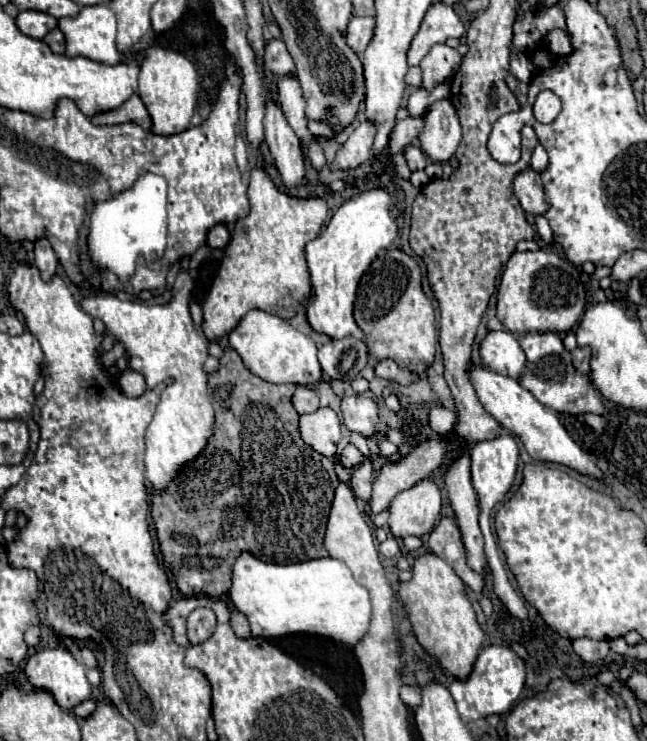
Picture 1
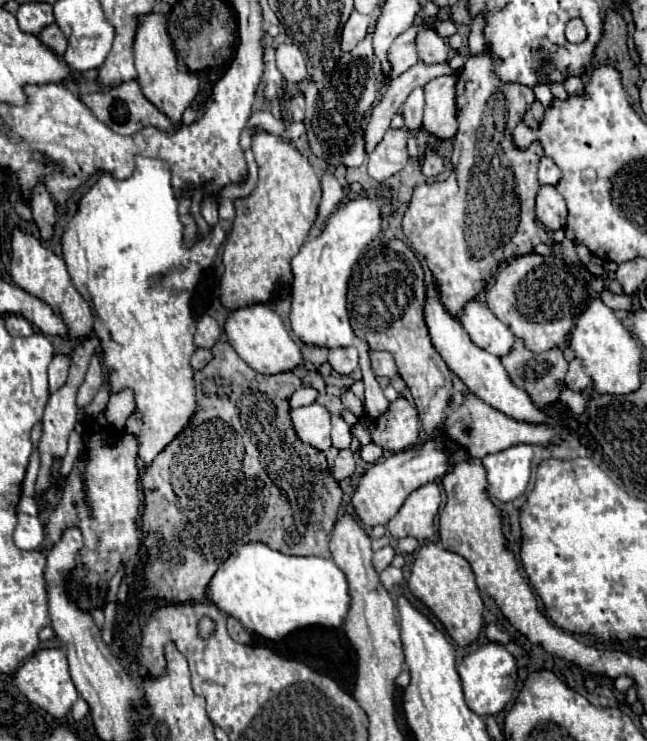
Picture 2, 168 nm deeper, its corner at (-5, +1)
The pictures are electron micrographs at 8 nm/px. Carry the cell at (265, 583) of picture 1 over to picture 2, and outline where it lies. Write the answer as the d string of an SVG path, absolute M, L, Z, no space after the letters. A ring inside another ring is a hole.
M248 543L236 549L236 553L232 553L214 573L212 581L208 583L206 595L222 613L236 617L244 625L244 629L250 629L252 633L258 633L270 641L280 641L294 629L308 625L340 627L350 607L346 577L332 559L284 555L264 543Z

